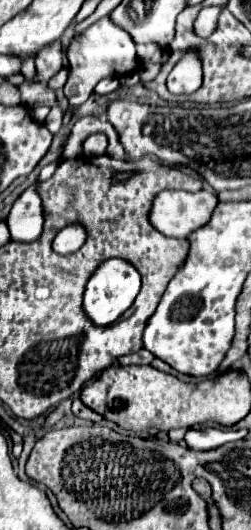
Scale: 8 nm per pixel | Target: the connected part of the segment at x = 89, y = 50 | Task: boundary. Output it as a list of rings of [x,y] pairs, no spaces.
[[[109,16],[91,24],[77,40],[71,42],[71,46],[67,48],[67,60],[71,68],[69,80],[65,84],[65,96],[69,100],[69,106],[81,106],[89,98],[99,80],[107,76],[121,78],[139,68],[133,38],[123,28],[115,26],[115,22],[111,22]]]

